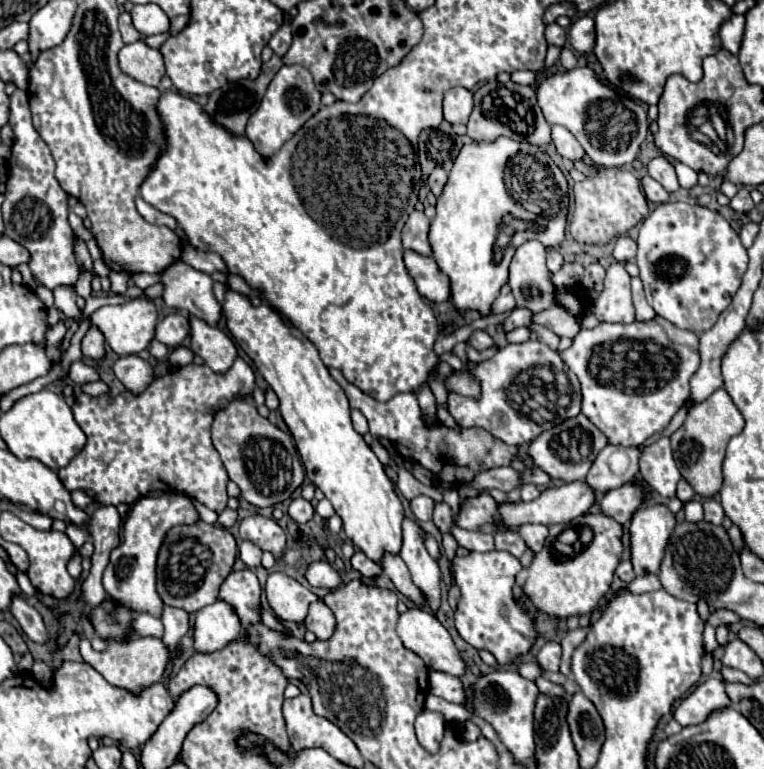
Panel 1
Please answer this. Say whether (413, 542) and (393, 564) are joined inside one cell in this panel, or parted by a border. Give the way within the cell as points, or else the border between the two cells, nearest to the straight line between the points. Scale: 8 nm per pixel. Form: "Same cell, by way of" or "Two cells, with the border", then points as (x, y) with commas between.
Two cells, with the border (399, 554), (410, 571), (414, 586), (422, 593), (425, 605)

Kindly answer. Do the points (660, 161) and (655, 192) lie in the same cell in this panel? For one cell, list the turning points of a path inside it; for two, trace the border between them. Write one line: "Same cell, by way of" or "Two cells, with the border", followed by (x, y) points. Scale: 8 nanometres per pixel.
Two cells, with the border (645, 172), (652, 176), (654, 180), (657, 180), (660, 184), (662, 184), (662, 186), (664, 186), (664, 188), (670, 193)

